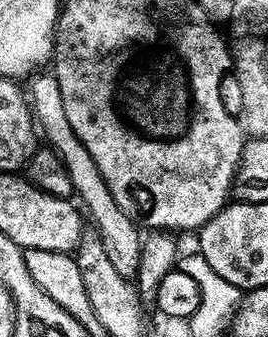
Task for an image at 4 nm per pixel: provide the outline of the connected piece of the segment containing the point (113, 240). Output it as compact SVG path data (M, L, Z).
M38 74L29 85L27 98L31 104L33 118L44 142L46 139L49 142L46 144L63 161L63 165L71 177L71 185L76 198L78 200L81 198L80 206L84 208L87 215L87 210L89 210L89 215L93 218L94 225L97 226L95 235L99 240L101 253L108 257L111 265L115 265L115 269L122 277L132 280L140 269L142 228L133 223L123 213L123 209L119 209L107 181L103 181L103 173L99 173L99 165L95 165L95 157L91 157L91 153L87 153L87 145L83 145L83 141L79 141L75 129L71 129L71 121L67 121L67 109L63 105L63 93L56 74Z

